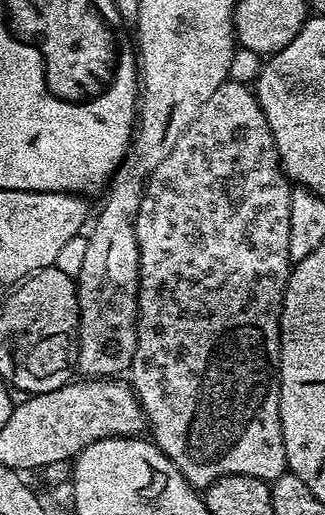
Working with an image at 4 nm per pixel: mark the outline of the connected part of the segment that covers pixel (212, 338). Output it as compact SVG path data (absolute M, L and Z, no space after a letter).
M227 78L216 90L216 94L204 102L204 110L196 114L192 126L184 130L180 142L176 142L176 150L172 150L172 154L168 154L168 158L156 166L146 184L146 193L140 202L140 214L136 214L136 242L140 246L138 333L128 383L138 395L153 443L157 444L160 451L176 466L176 470L180 470L182 477L196 490L204 490L228 474L244 474L273 482L288 472L280 422L278 359L282 353L282 299L292 267L288 254L291 191L291 181L278 163L276 142L272 138L268 118L264 118L264 110L258 104L257 95L247 85Z

